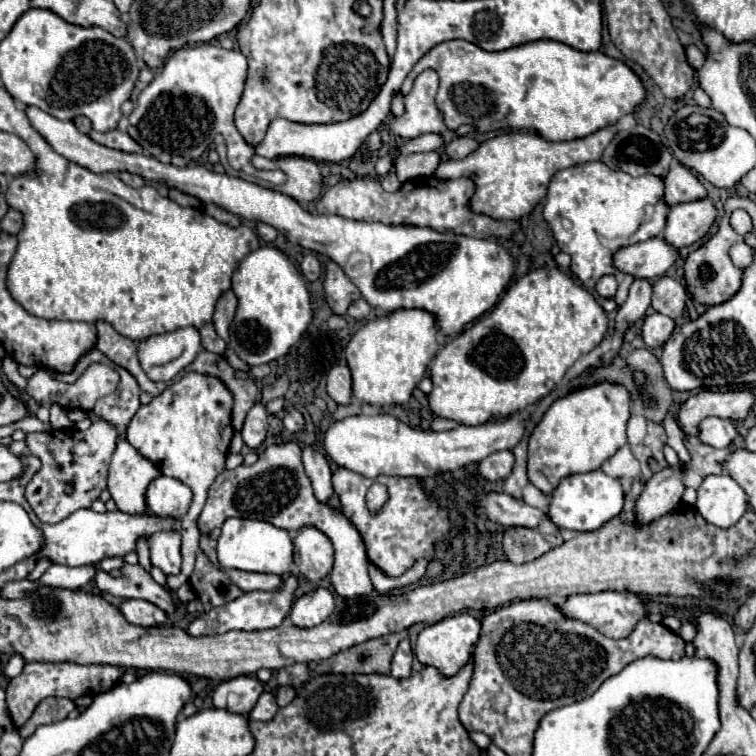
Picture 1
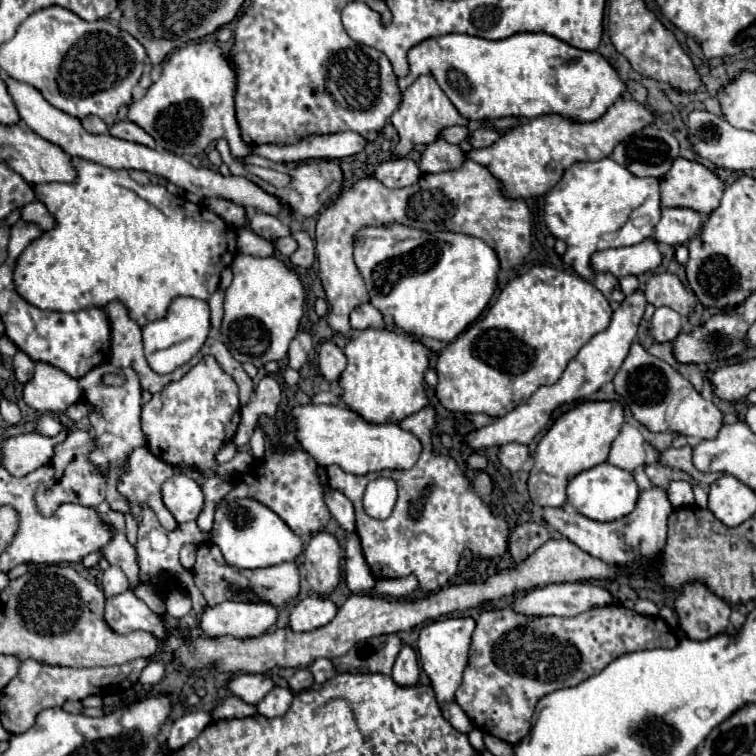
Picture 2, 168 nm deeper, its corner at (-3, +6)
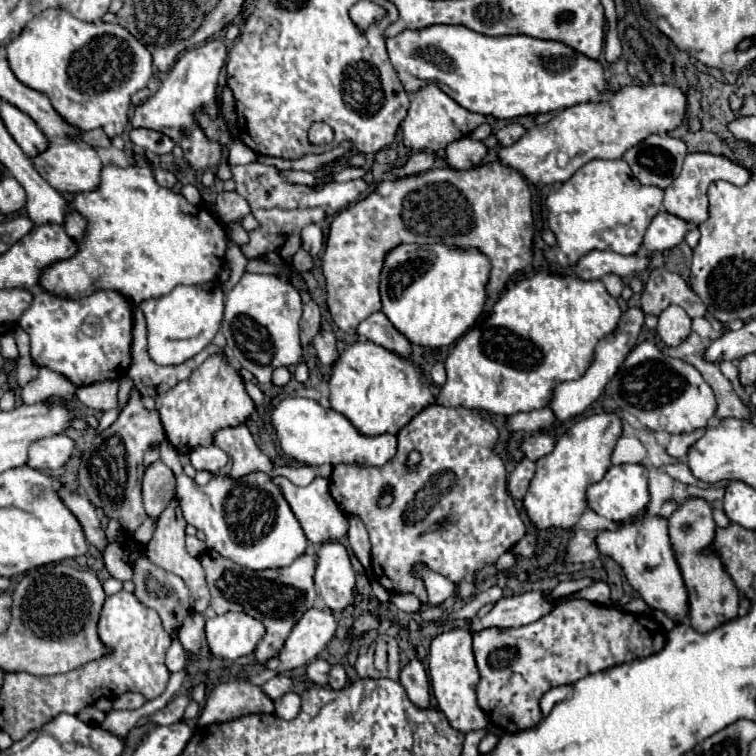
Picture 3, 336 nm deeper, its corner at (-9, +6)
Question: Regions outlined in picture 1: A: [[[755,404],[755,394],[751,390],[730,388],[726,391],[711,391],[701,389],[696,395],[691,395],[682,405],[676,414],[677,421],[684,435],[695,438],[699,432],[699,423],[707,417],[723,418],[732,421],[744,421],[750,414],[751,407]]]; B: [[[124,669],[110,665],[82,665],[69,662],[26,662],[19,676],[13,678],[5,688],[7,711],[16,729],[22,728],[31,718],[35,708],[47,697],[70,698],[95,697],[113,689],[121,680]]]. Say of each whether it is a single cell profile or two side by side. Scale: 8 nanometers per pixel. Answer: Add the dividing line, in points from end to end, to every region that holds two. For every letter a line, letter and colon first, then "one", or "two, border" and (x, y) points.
A: one
B: one

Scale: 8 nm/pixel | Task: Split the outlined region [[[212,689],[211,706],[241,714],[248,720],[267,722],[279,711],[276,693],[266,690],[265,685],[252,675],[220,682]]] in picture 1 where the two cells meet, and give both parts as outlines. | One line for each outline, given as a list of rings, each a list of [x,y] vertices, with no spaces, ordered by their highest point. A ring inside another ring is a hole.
[[[252,675],[220,682],[212,689],[211,706],[246,717],[253,710],[259,696],[266,690],[265,685]]]
[[[265,690],[259,696],[253,710],[248,714],[248,720],[267,722],[270,721],[279,711],[276,693]]]

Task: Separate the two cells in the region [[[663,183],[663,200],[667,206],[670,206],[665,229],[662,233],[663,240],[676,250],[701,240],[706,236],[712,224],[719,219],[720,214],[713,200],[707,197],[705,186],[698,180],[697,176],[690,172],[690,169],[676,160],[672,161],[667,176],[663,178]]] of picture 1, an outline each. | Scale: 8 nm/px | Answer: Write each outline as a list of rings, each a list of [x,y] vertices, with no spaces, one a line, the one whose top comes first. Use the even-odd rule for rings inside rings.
[[[676,160],[672,161],[667,176],[663,178],[663,183],[663,200],[670,207],[694,202],[694,200],[703,200],[708,196],[705,186],[698,180],[697,176]]]
[[[710,197],[671,206],[669,207],[665,229],[662,233],[663,240],[676,248],[676,250],[683,248],[683,246],[689,246],[706,236],[712,224],[719,219],[719,214],[719,210],[716,209]]]

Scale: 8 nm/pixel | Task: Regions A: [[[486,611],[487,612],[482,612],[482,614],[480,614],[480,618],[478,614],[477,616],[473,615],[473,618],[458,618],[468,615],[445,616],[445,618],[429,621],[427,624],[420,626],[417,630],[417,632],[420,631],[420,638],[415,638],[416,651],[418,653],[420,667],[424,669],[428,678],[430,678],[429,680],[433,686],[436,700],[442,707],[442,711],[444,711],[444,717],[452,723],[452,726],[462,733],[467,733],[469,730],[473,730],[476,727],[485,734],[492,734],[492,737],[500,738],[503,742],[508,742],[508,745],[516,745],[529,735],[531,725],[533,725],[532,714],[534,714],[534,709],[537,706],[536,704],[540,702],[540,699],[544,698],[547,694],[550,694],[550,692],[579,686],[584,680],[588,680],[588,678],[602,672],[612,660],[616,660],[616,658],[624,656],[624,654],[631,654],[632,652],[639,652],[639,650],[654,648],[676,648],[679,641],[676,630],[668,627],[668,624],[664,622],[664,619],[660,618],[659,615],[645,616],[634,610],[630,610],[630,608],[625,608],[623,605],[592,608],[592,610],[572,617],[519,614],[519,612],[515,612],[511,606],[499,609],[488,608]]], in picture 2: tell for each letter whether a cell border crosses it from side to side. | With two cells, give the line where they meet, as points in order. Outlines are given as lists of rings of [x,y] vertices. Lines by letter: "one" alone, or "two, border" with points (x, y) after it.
A: two, border (476, 616), (468, 659), (462, 679), (454, 693), (454, 700), (474, 727)

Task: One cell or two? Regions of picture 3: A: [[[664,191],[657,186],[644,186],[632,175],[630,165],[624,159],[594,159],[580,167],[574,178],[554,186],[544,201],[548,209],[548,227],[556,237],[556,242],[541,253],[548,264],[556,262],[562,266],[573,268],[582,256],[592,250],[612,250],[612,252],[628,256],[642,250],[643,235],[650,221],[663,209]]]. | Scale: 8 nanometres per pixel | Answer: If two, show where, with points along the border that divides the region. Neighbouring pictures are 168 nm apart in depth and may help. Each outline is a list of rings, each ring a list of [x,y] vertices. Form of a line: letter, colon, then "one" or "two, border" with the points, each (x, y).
A: one

